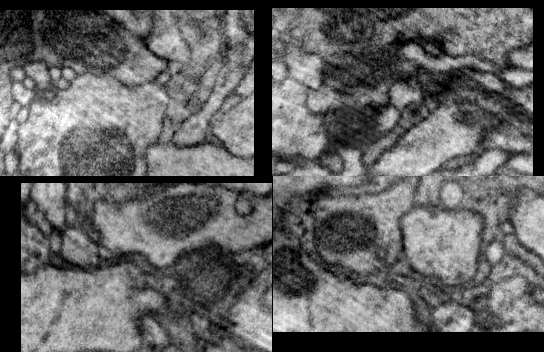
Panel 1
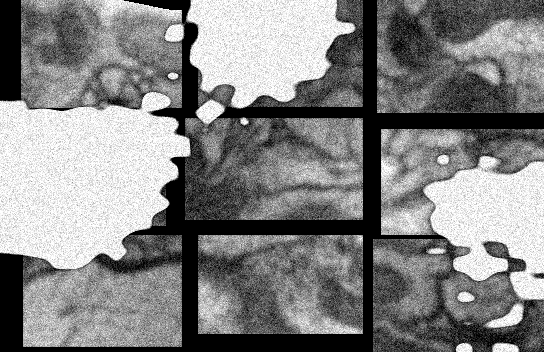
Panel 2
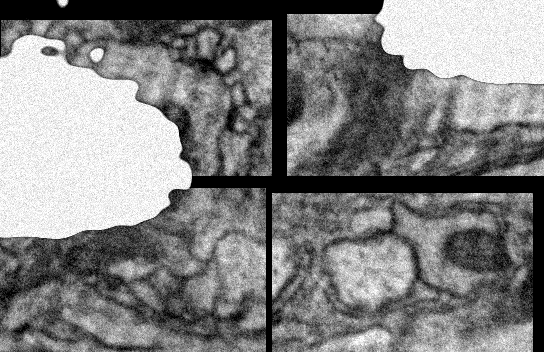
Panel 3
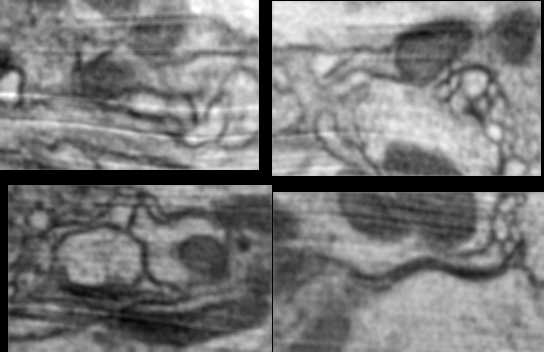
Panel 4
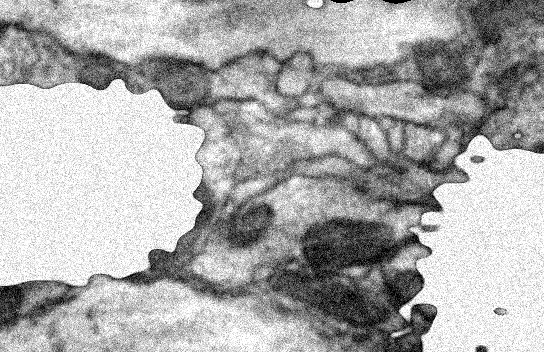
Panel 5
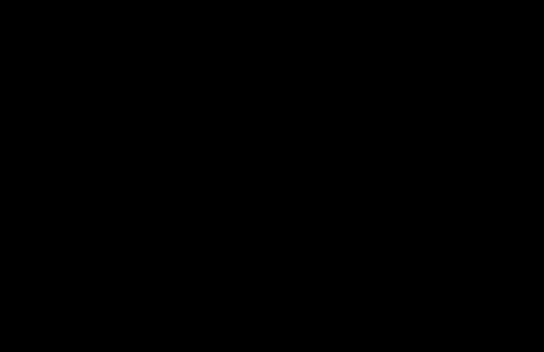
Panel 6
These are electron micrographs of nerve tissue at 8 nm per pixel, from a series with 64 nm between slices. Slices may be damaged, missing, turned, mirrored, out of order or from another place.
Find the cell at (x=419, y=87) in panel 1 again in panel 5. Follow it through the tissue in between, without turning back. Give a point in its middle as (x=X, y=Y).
(x=424, y=143)

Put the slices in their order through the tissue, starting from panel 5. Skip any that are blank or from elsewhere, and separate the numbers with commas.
5, 4, 2, 3, 1

